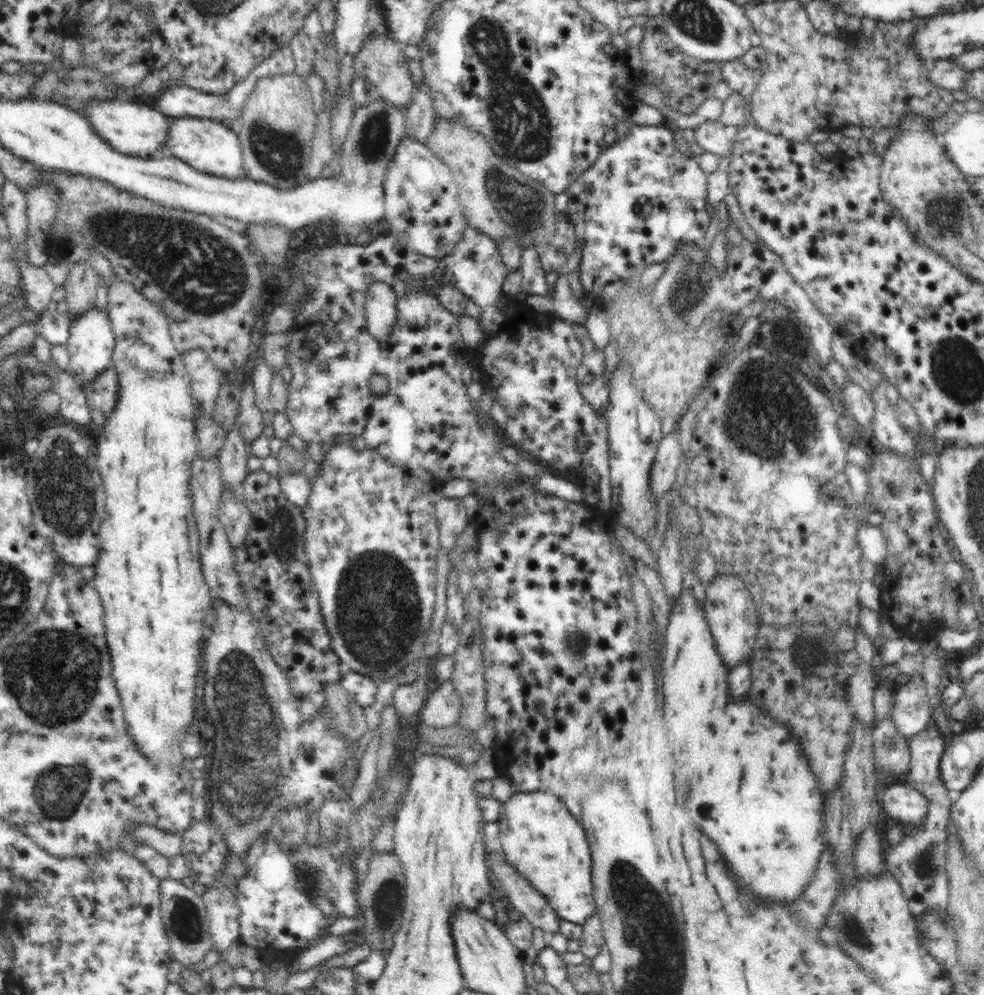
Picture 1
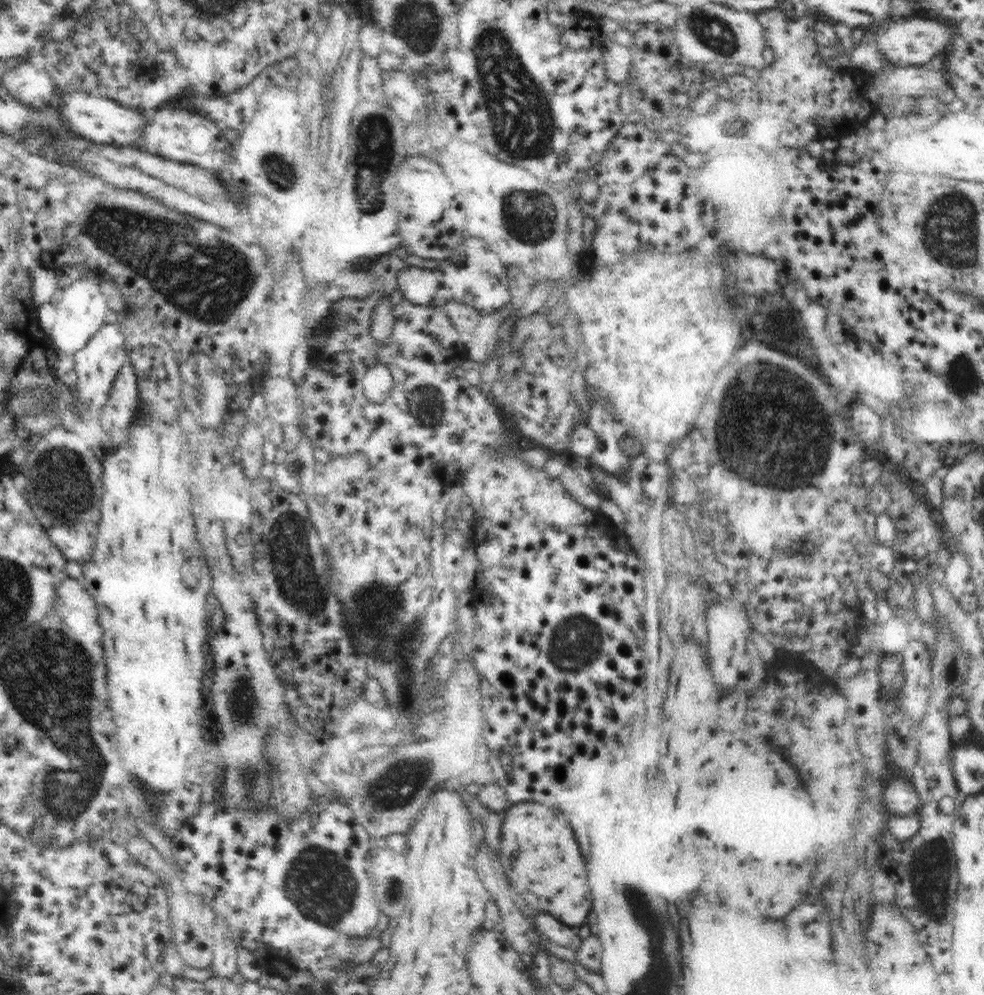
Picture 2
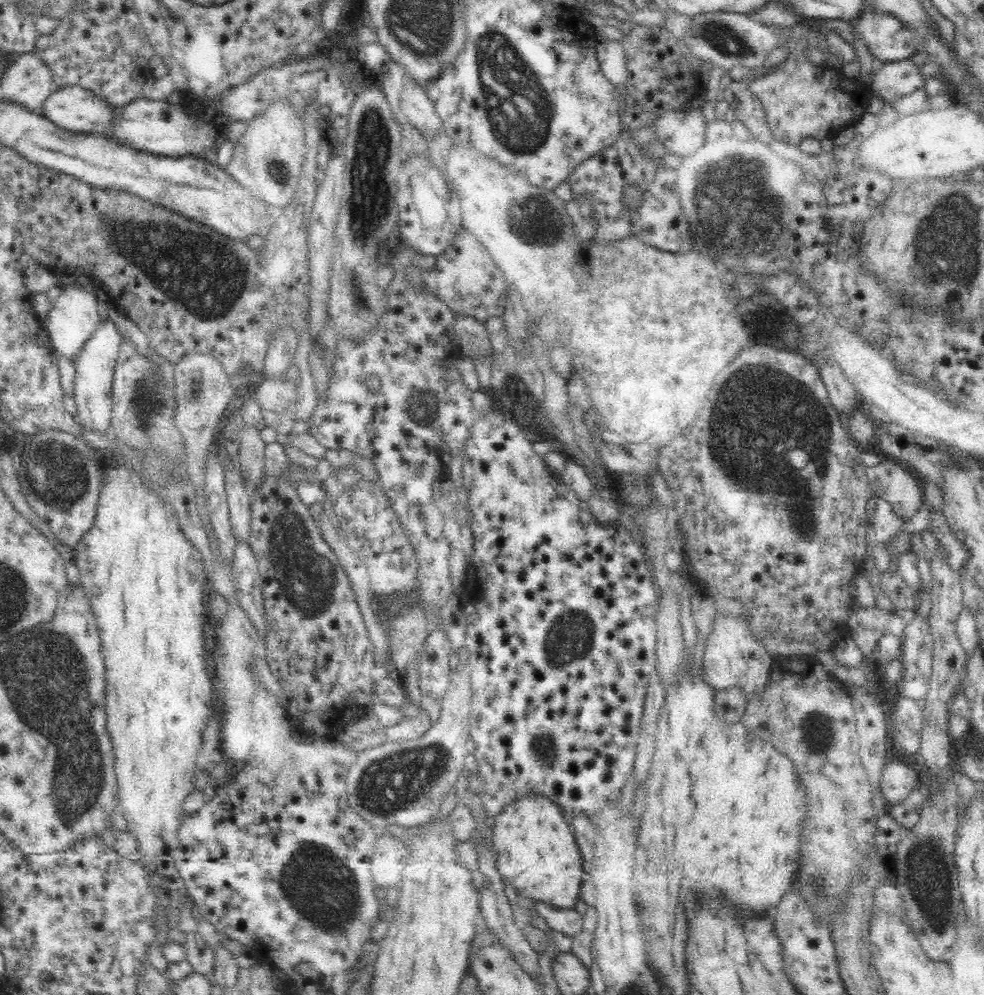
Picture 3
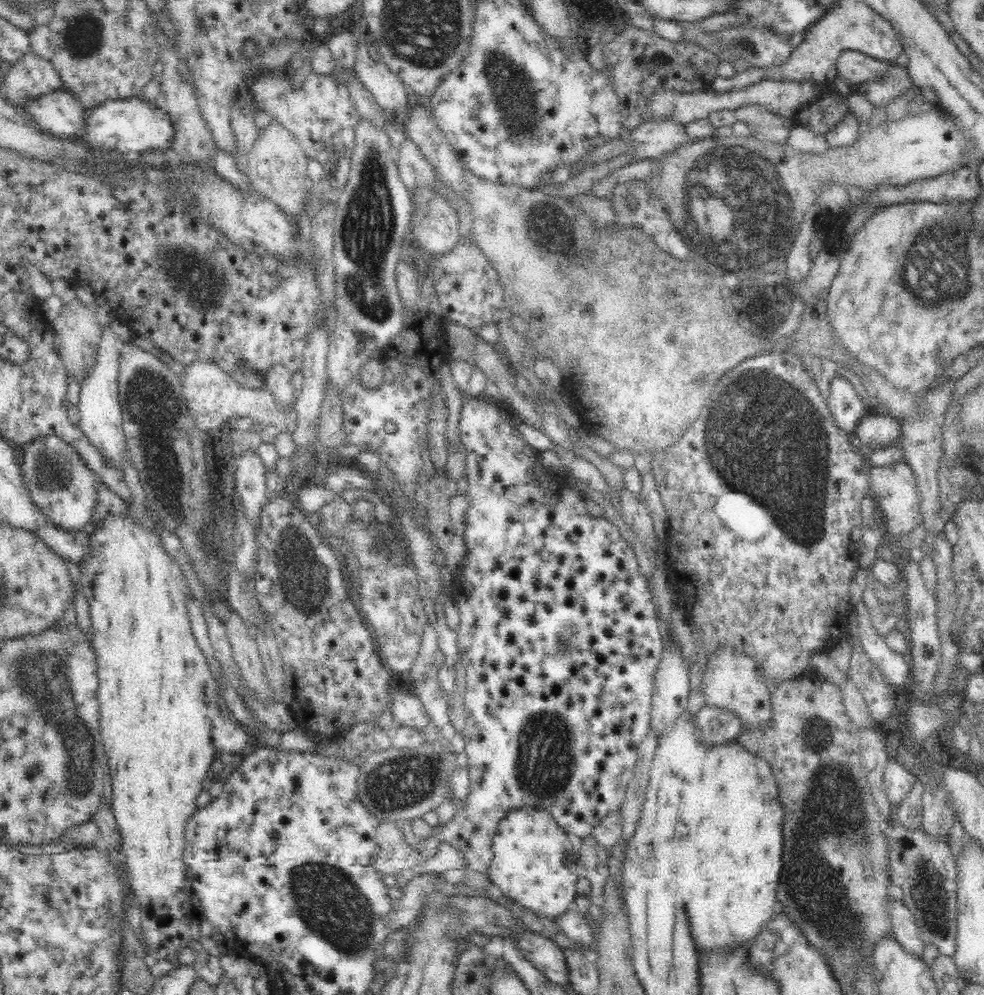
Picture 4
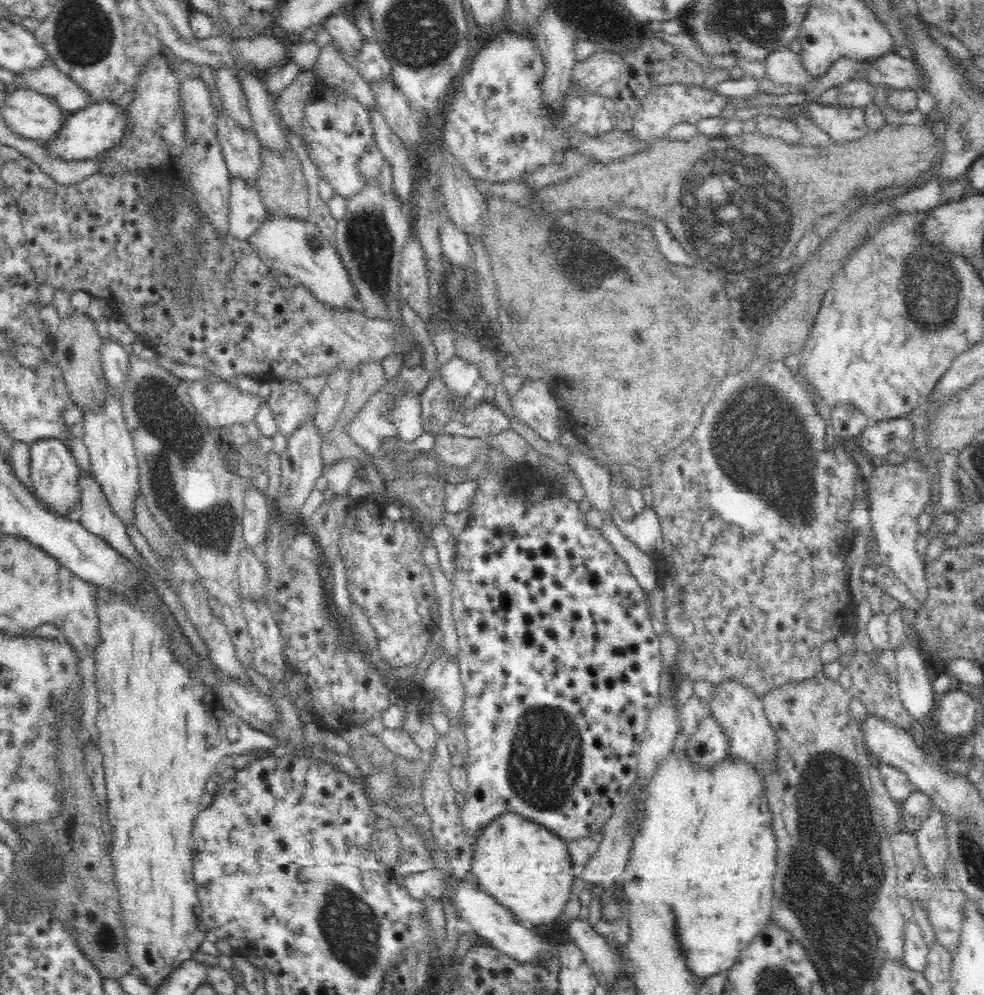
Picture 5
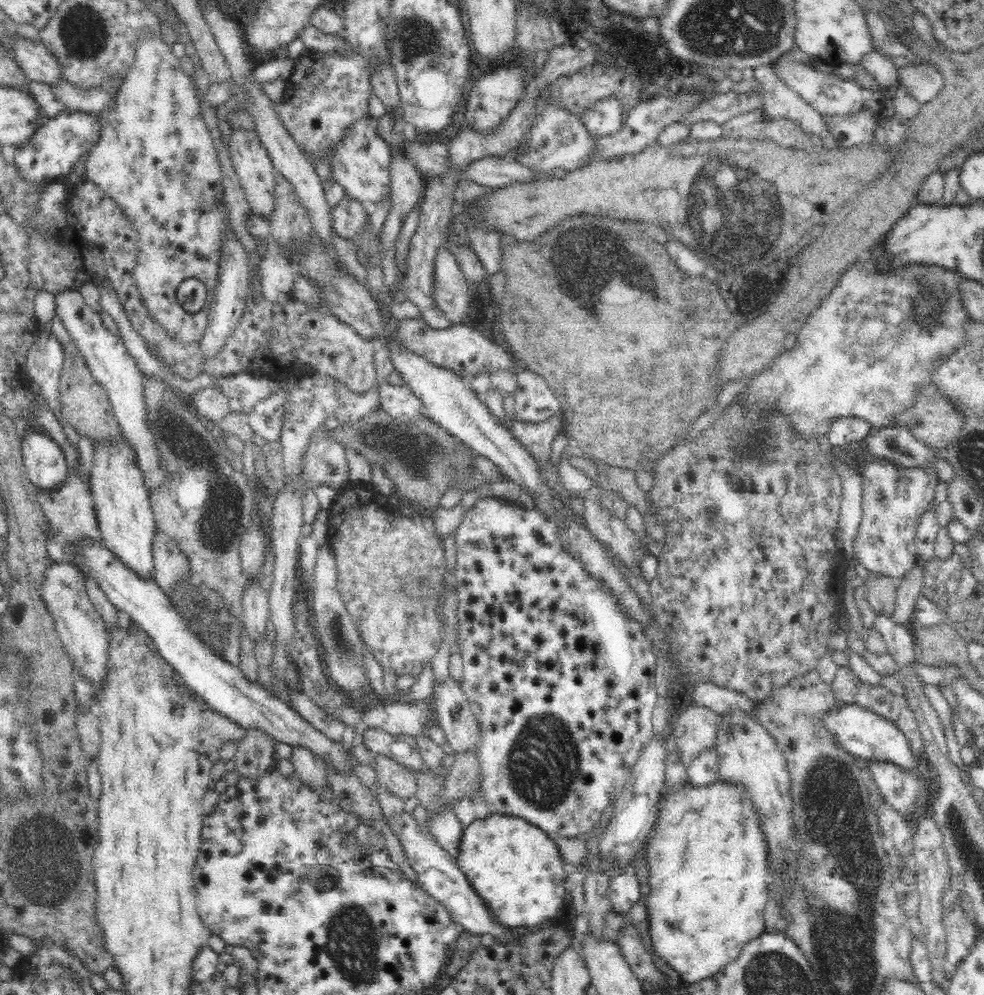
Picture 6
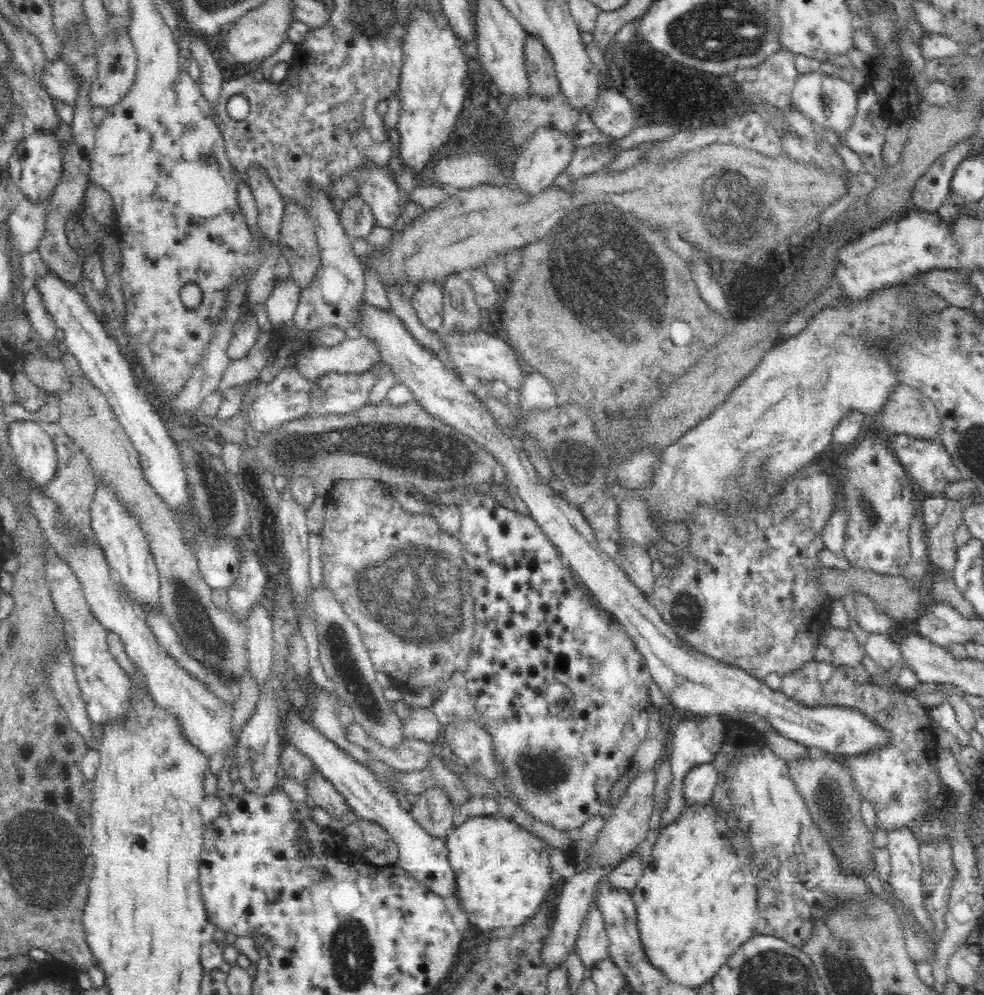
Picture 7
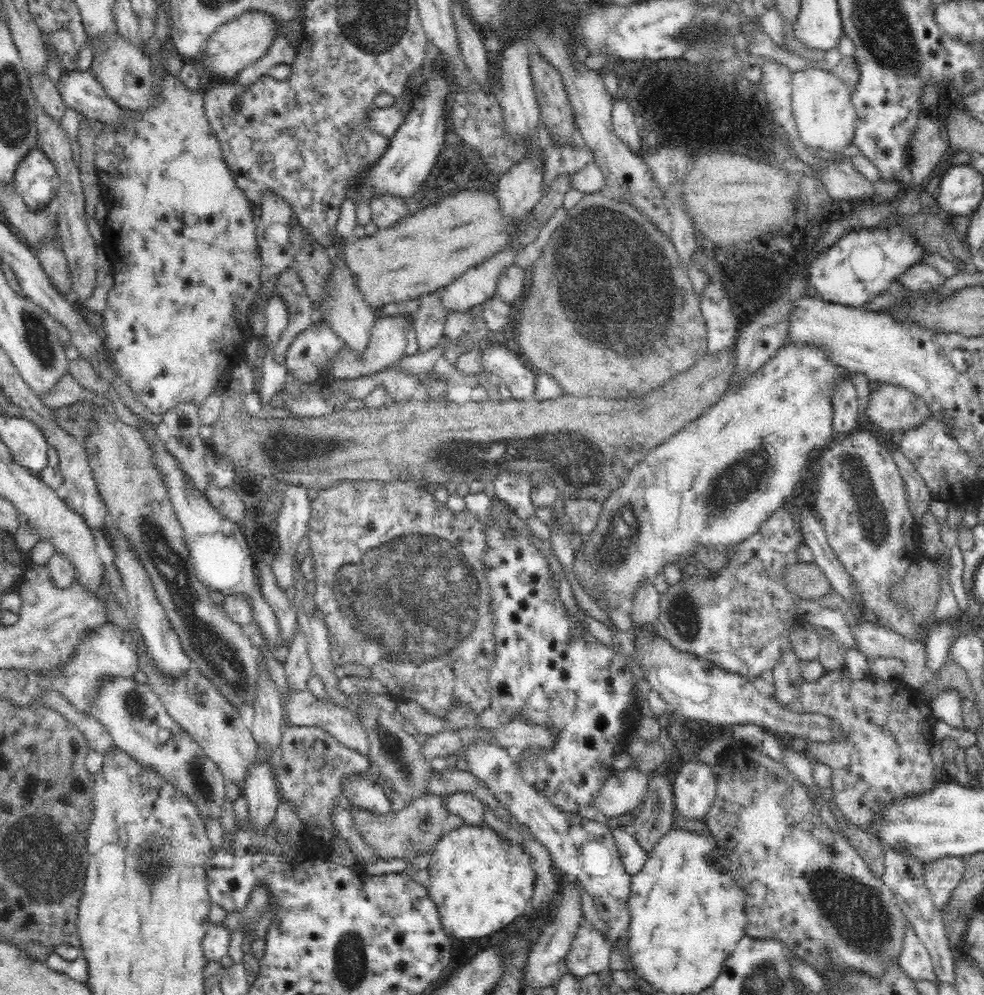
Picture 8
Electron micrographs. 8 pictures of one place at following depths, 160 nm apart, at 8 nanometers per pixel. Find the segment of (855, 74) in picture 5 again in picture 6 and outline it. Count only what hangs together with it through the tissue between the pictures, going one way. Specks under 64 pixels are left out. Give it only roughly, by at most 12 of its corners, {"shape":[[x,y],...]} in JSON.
{"shape":[[934,64],[896,66],[898,86],[920,105],[942,88]]}

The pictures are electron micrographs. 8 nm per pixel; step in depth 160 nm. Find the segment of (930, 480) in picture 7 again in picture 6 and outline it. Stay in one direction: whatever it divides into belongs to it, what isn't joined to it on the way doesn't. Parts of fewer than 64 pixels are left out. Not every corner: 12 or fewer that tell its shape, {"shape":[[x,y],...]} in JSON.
{"shape":[[902,424],[872,428],[870,458],[930,467],[938,456]]}

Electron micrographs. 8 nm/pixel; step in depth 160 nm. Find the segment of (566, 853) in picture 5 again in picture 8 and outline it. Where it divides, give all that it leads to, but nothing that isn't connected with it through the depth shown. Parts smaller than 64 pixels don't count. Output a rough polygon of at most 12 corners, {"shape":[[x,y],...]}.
{"shape":[[464,824],[432,853],[446,933],[474,939],[524,914],[534,857]]}

